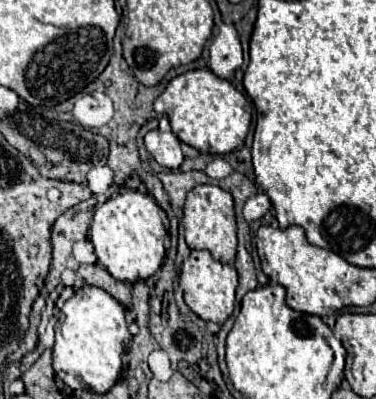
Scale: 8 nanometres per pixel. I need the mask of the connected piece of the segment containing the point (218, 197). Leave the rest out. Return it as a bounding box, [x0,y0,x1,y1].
[182,186,236,264]

